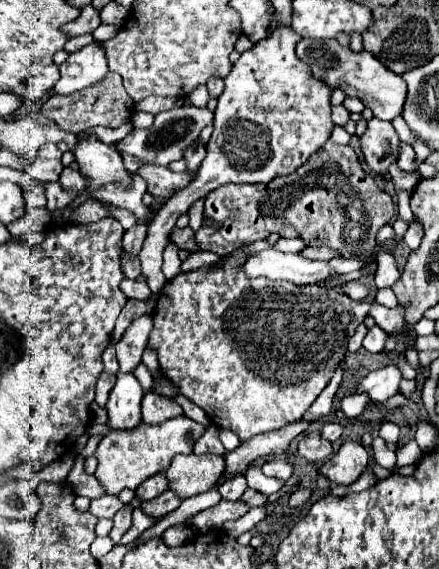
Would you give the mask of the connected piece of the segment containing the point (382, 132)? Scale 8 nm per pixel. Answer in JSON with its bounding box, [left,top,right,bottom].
[360,118,400,176]

